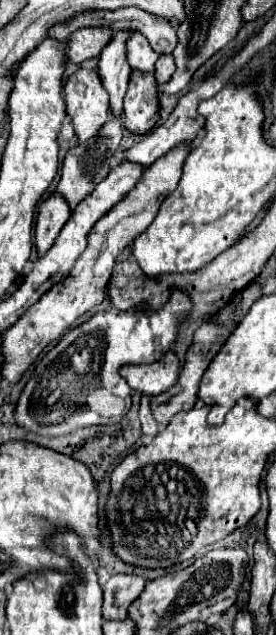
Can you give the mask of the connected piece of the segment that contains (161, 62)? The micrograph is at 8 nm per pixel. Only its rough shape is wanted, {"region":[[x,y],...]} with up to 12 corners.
{"region":[[162,54],[154,72],[158,86],[168,84],[174,70],[174,58]]}

